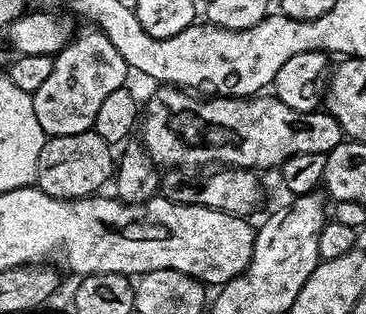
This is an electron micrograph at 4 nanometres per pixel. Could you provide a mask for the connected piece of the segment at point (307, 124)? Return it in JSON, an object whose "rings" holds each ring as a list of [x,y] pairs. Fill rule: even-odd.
{"rings":[[[159,85],[154,88],[151,100],[141,115],[143,148],[149,152],[152,161],[160,168],[190,167],[203,169],[208,165],[225,167],[241,167],[244,169],[260,169],[272,167],[278,169],[289,157],[297,157],[297,153],[321,153],[326,155],[341,142],[345,136],[341,125],[333,116],[320,109],[317,111],[298,111],[289,109],[285,101],[275,98],[271,93],[260,93],[251,98],[229,99],[226,97],[199,97],[194,99],[190,90],[170,85]]]}

